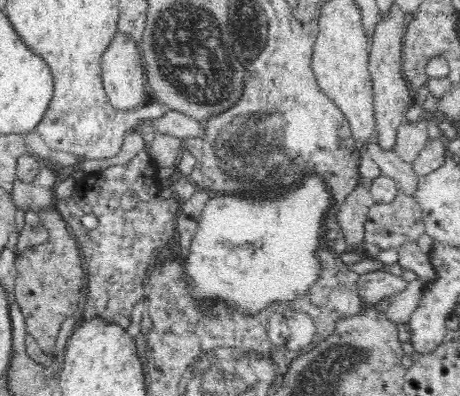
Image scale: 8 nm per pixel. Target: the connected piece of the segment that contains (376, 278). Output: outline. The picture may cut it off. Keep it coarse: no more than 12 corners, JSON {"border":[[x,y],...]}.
{"border":[[387,269],[359,275],[357,291],[374,304],[409,282]]}

